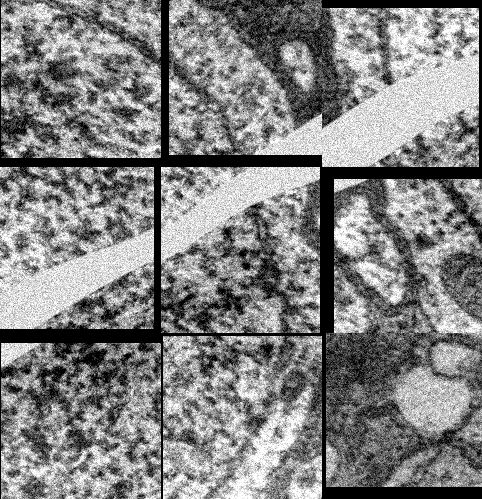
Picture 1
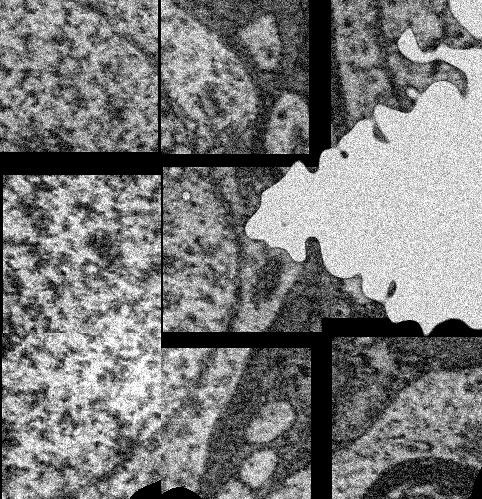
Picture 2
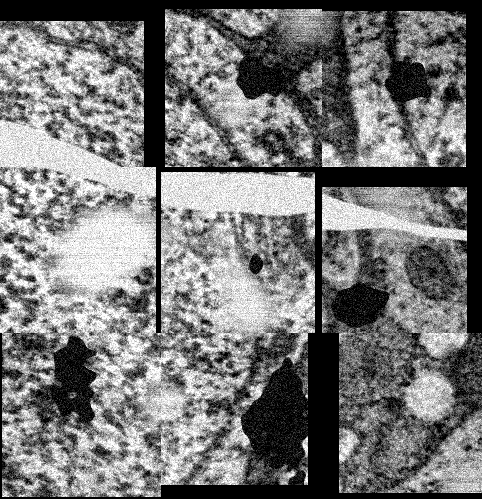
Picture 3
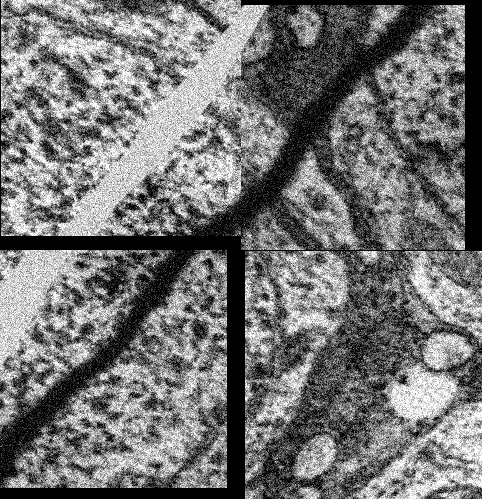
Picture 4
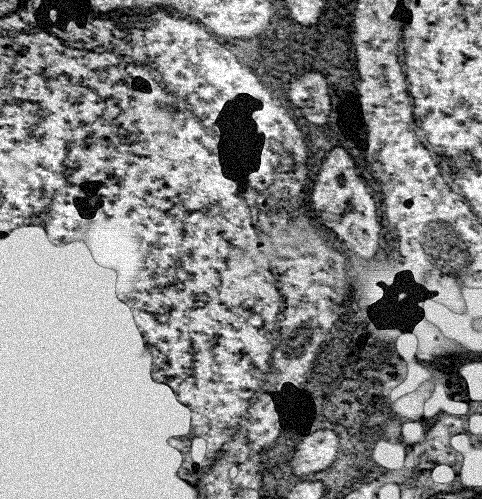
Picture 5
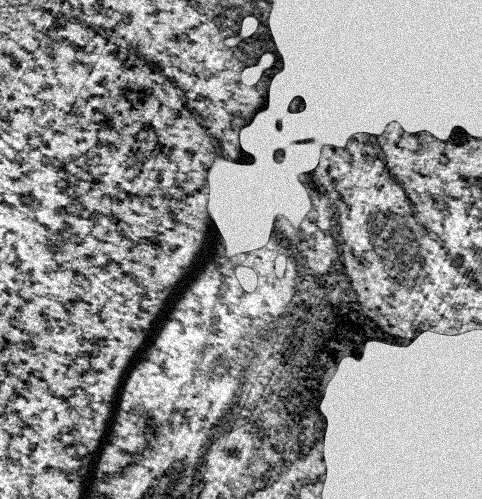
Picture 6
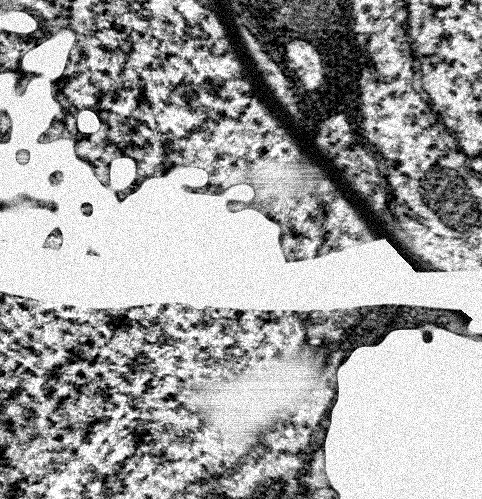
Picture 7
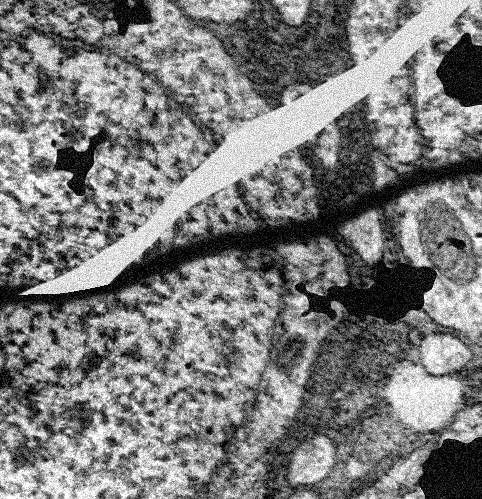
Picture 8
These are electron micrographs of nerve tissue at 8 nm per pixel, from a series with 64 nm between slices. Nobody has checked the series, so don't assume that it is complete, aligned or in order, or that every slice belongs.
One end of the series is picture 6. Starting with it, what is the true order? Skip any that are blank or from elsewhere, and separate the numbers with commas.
6, 7, 1, 8, 4, 5, 3, 2

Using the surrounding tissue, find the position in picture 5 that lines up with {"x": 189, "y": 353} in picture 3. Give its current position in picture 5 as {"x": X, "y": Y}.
{"x": 208, "y": 337}

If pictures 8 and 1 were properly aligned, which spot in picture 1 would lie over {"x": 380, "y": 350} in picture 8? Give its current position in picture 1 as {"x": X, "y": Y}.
{"x": 388, "y": 354}

